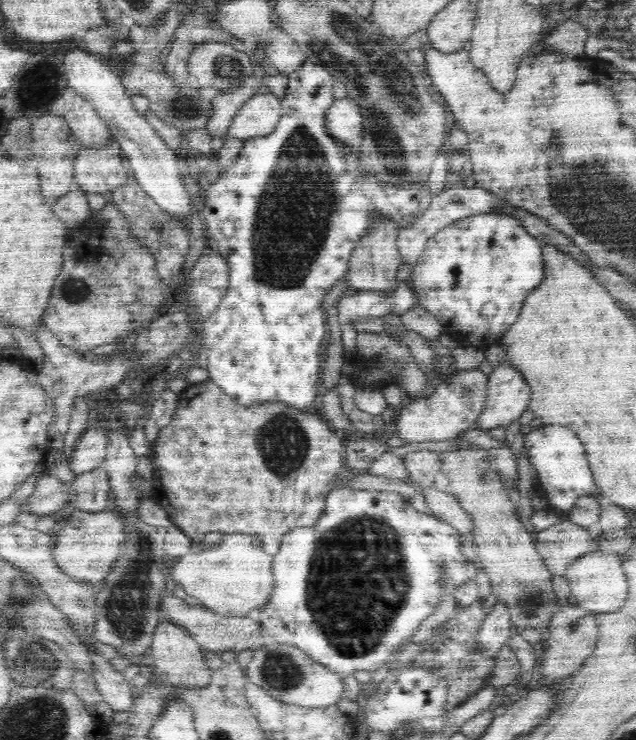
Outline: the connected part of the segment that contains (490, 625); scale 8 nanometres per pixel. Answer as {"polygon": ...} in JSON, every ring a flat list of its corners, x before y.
{"polygon":[[496,602,476,637,479,653,483,654,483,658,497,658,498,652,507,644,510,631,513,629,507,608,501,602]]}

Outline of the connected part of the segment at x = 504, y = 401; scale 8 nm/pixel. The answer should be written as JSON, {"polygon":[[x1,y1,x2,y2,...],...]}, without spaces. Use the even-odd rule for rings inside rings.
{"polygon":[[506,361,489,374,484,411,476,420,475,427,488,432,496,426,508,426,529,409,530,400,529,383]]}

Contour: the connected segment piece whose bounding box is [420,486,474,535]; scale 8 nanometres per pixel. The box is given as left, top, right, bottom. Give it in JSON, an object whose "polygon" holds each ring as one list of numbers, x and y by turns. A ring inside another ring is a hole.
{"polygon":[[433,486,421,488,420,493,432,515,439,521,448,522,449,526,462,535,473,529,472,517,462,509,460,502,449,492,441,492]]}

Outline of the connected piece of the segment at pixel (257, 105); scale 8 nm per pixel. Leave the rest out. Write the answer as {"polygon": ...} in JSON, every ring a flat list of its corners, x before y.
{"polygon":[[273,93,252,96,236,113,227,135,244,142,272,134,282,114,280,100]]}

